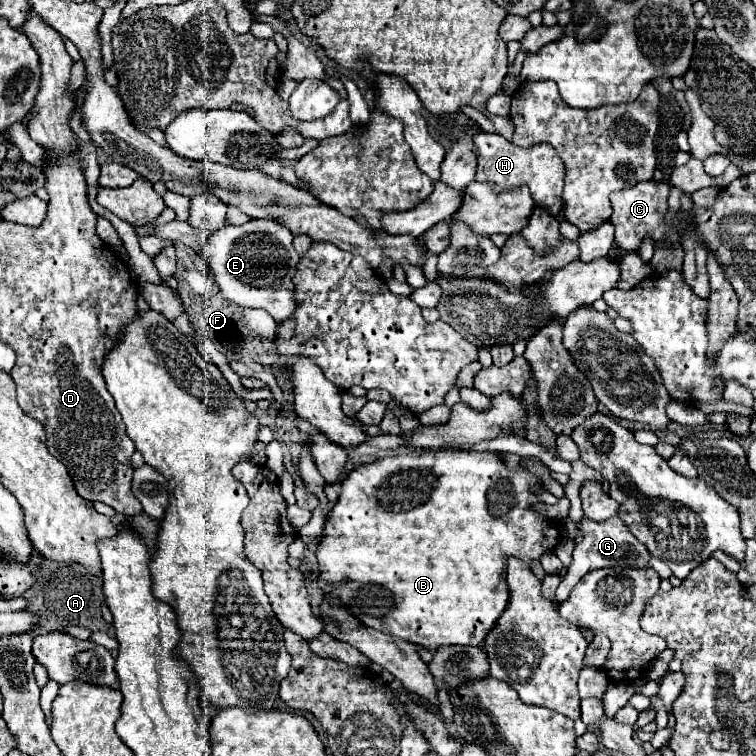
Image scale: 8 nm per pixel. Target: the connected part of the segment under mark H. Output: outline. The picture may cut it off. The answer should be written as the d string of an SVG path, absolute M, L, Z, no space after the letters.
M480 133L474 137L474 151L476 151L476 181L492 183L500 191L508 191L514 187L528 185L534 205L546 207L550 215L558 217L562 211L562 187L564 187L564 163L556 155L552 147L536 145L536 147L516 147L514 143L508 143L504 137L494 133Z

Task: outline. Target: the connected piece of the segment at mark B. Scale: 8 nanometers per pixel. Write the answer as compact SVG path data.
M446 449L440 453L404 453L404 455L392 455L384 459L376 459L372 463L364 463L358 469L354 469L344 481L342 481L342 493L336 501L336 505L330 511L330 519L324 527L324 537L318 545L318 563L320 563L320 589L324 593L332 591L332 595L340 597L344 605L350 607L350 611L366 625L376 631L386 631L390 635L396 635L398 639L422 645L426 649L438 649L442 645L480 645L484 637L490 633L490 629L496 625L498 617L504 613L504 609L510 603L510 589L506 583L506 559L518 557L528 567L532 567L544 553L554 553L554 549L564 539L562 525L550 521L548 517L540 515L532 509L532 505L540 505L540 497L536 495L536 489L544 487L544 481L536 477L524 463L518 469L510 469L504 463L504 457L494 451L460 451L460 449Z

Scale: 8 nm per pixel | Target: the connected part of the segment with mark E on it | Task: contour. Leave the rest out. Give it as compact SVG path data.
M248 221L240 227L218 229L206 243L208 269L226 299L252 309L264 309L276 323L284 323L296 311L292 275L298 265L298 253L292 247L292 233L274 221Z

